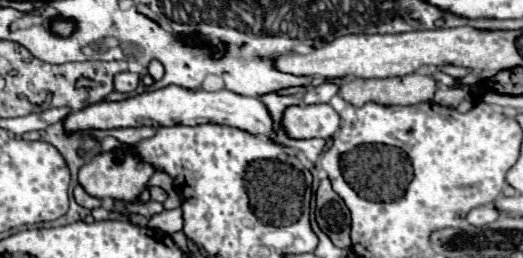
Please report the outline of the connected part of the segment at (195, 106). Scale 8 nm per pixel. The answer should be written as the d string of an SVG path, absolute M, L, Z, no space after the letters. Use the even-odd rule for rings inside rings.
M170 85L158 91L146 91L142 95L130 97L126 101L118 101L118 103L94 103L82 111L70 113L64 119L64 131L66 135L78 133L78 131L88 131L88 129L124 129L124 127L162 127L162 125L202 125L202 123L218 123L218 125L230 125L230 127L238 127L244 129L248 133L254 135L266 135L268 139L274 137L272 131L272 119L268 109L264 107L264 103L256 97L242 97L236 95L232 91L220 89L214 93L208 91L190 91L190 89L182 89L178 85Z

